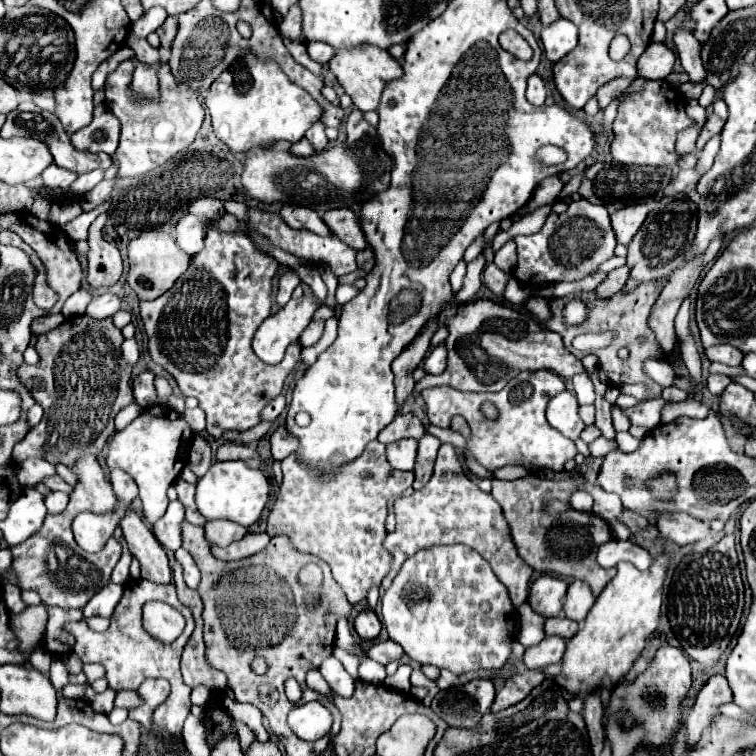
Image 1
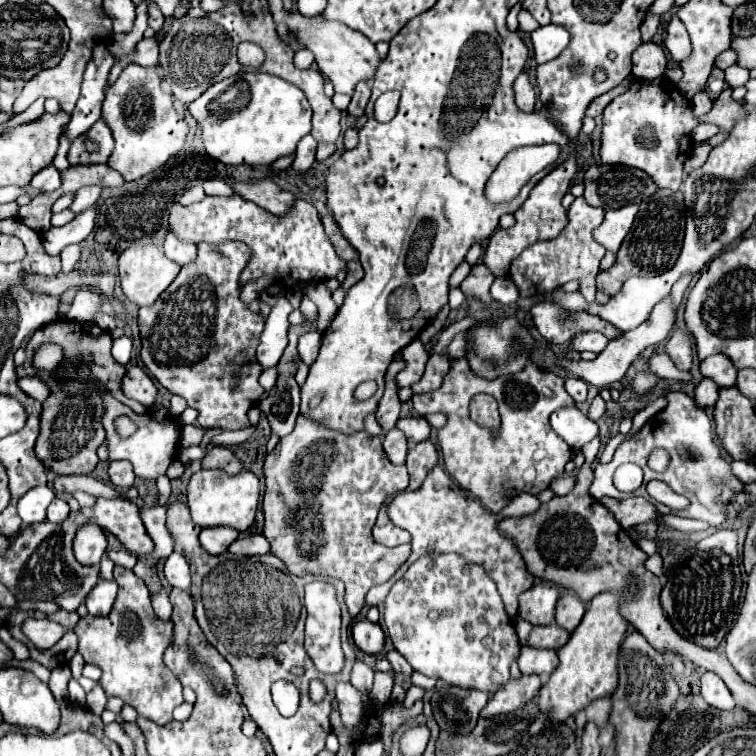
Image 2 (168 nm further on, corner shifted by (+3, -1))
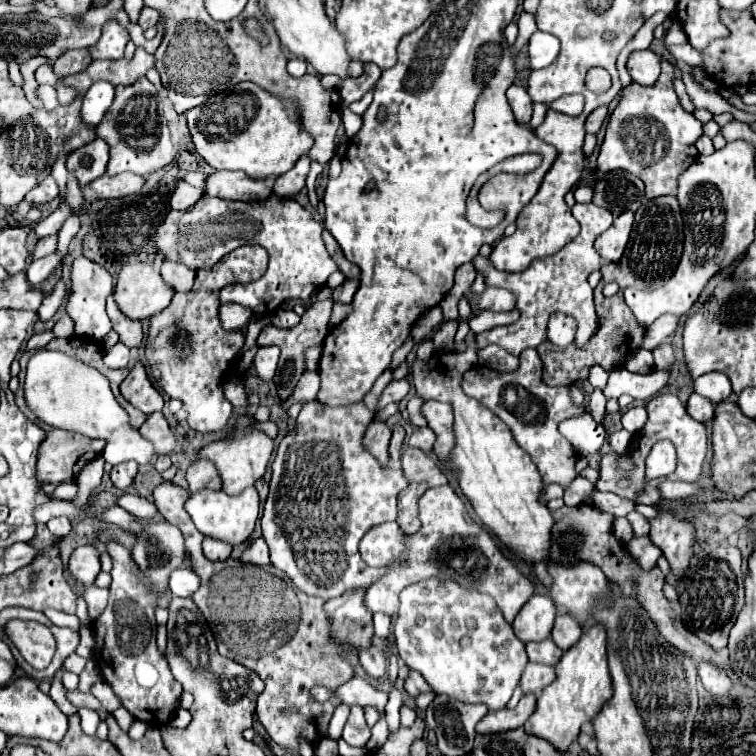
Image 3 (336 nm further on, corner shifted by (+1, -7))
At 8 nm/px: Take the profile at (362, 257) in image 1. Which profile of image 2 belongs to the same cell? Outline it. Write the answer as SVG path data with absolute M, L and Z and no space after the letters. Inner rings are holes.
M350 261L350 263L346 265L346 271L348 271L348 275L346 275L344 283L342 283L342 289L344 289L344 291L348 291L354 283L358 283L358 281L364 277L364 269L362 269L362 265L360 265L358 261Z

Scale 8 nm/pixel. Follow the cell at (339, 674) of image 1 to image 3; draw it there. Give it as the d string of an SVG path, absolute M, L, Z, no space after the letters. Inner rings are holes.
M350 705L350 717L346 721L342 739L352 747L364 747L370 739L370 727L364 719L364 709L360 705Z

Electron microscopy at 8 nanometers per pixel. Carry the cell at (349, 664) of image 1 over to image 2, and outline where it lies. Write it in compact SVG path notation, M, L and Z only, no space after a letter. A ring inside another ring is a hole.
M356 661L354 663L354 669L352 669L352 679L350 683L362 691L362 693L368 693L372 689L372 683L374 683L374 669L368 667L366 663L362 661Z

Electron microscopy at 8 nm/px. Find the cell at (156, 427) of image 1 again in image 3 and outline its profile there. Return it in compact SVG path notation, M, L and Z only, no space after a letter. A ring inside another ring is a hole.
M50 349L36 351L28 361L24 393L28 407L44 423L68 431L78 431L92 439L104 439L106 447L102 457L110 465L124 463L126 459L132 459L138 465L148 465L156 455L154 445L130 425L130 417L114 399L108 379L76 357Z

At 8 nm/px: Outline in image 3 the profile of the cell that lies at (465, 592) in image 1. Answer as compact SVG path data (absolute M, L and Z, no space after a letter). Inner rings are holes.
M424 579L400 593L398 613L392 617L398 655L410 667L422 673L426 683L436 691L464 703L484 703L490 711L504 709L514 687L528 663L524 643L516 639L502 611L490 595L462 587L452 579Z

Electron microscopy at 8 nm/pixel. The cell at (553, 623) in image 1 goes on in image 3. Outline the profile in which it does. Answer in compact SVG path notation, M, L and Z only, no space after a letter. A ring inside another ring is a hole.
M550 637L544 641L526 643L526 653L528 653L530 661L546 663L546 665L556 665L562 657L562 649Z

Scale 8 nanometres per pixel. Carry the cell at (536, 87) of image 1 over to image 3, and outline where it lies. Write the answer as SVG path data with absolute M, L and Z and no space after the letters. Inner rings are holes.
M512 85L506 95L508 95L508 101L512 105L512 111L514 111L514 117L518 119L518 123L528 123L532 117L532 107L534 107L528 91L520 85Z

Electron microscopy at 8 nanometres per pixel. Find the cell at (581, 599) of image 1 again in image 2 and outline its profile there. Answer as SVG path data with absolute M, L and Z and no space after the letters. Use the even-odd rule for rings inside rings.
M564 593L556 605L556 623L562 629L568 629L572 633L572 629L580 625L584 611L586 611L586 605L578 599L576 593Z

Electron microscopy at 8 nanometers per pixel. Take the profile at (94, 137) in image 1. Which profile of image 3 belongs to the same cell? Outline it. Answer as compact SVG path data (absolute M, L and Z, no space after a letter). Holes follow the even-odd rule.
M96 137L92 143L78 147L68 155L66 167L72 175L78 177L80 187L86 187L90 181L106 173L106 165L110 159L110 147Z

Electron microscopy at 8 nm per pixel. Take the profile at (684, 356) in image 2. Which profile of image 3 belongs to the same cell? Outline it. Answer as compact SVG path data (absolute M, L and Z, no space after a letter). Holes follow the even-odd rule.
M668 343L656 347L652 353L654 353L654 359L656 359L658 371L672 371L674 369L676 357L674 357L674 349Z

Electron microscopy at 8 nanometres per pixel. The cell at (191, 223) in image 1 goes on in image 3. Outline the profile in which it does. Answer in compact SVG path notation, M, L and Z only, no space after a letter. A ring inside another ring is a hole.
M166 259L162 263L162 277L166 279L166 283L170 283L176 291L188 291L188 287L194 283L196 271L186 267L184 263L176 263Z

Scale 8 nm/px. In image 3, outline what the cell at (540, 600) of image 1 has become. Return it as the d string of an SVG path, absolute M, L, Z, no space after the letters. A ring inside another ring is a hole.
M532 595L526 605L518 611L512 627L520 641L542 641L550 635L556 617L556 605L550 597Z

